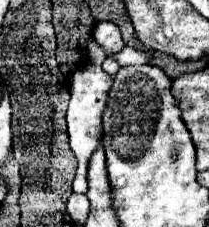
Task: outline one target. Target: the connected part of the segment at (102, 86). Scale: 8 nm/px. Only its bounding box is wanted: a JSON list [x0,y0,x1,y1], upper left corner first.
[66,63,112,193]

